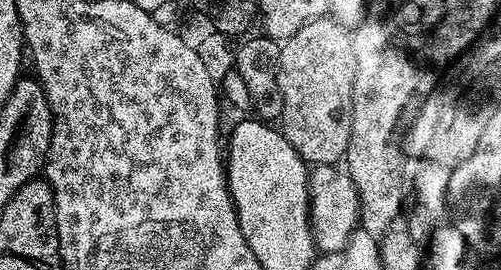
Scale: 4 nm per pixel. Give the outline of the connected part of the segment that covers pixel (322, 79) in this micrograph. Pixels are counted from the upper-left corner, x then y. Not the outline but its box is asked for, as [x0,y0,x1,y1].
[276,17,354,165]

